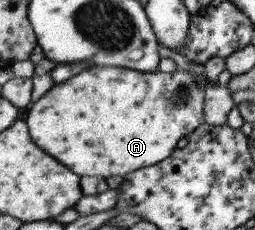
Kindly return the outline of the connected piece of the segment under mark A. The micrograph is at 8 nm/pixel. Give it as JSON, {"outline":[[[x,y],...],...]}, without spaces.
{"outline":[[[91,66],[83,70],[80,74],[69,79],[69,81],[55,84],[51,91],[48,91],[39,101],[34,102],[26,117],[27,123],[30,126],[32,137],[47,153],[53,157],[58,158],[60,162],[68,165],[76,174],[82,178],[85,176],[97,176],[103,179],[109,177],[117,177],[120,175],[123,179],[130,175],[130,173],[138,172],[140,169],[148,168],[168,157],[175,151],[179,141],[185,137],[188,139],[190,135],[201,125],[203,125],[203,109],[205,109],[205,89],[197,85],[197,79],[191,75],[191,72],[186,70],[176,70],[170,73],[163,73],[157,70],[155,73],[143,73],[139,70],[132,70],[129,68],[122,68],[117,66]]]}

